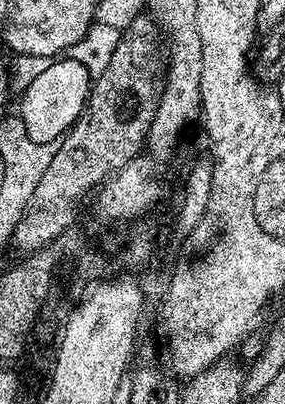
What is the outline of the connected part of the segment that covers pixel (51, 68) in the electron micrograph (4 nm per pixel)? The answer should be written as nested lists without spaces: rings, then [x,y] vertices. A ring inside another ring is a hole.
[[[59,57],[48,62],[44,71],[39,71],[31,79],[31,84],[23,91],[23,104],[19,107],[18,118],[22,130],[26,132],[30,142],[55,143],[63,138],[79,119],[83,106],[93,82],[92,76],[87,76],[87,67],[71,57]]]

